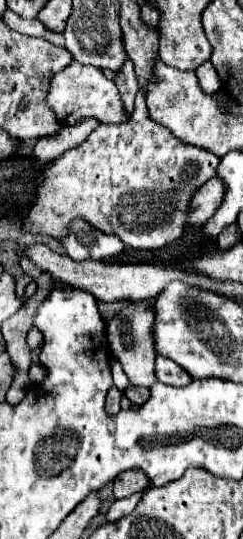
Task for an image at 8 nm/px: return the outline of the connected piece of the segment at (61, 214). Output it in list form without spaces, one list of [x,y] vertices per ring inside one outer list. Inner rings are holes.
[[[138,91],[136,109],[126,123],[100,125],[82,145],[62,153],[44,169],[36,185],[36,197],[22,219],[22,229],[32,235],[64,239],[68,235],[68,225],[74,219],[84,219],[102,233],[118,235],[132,249],[160,249],[182,235],[184,219],[188,217],[188,199],[196,187],[214,177],[218,161],[214,153],[182,143],[170,129],[152,121],[146,109],[146,97]]]

